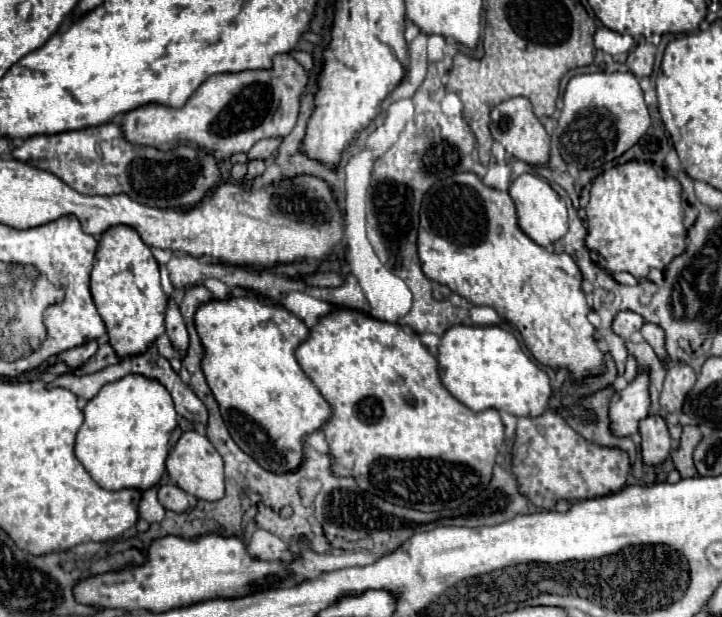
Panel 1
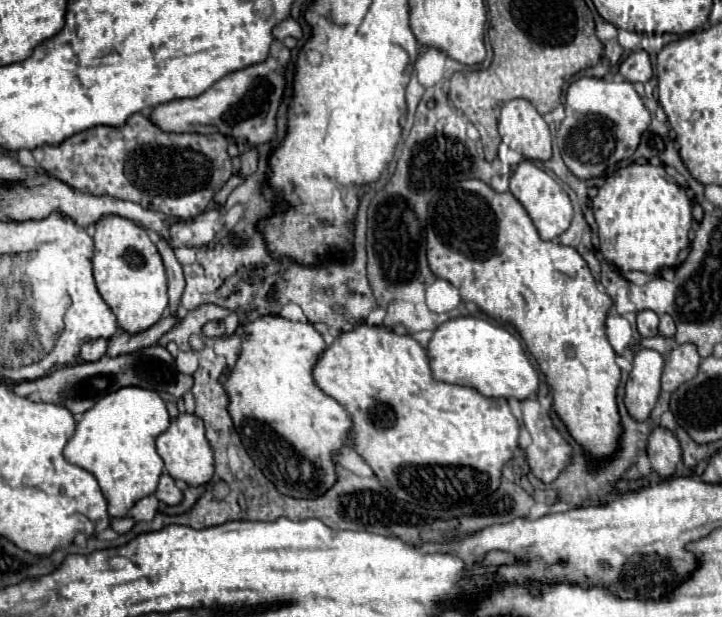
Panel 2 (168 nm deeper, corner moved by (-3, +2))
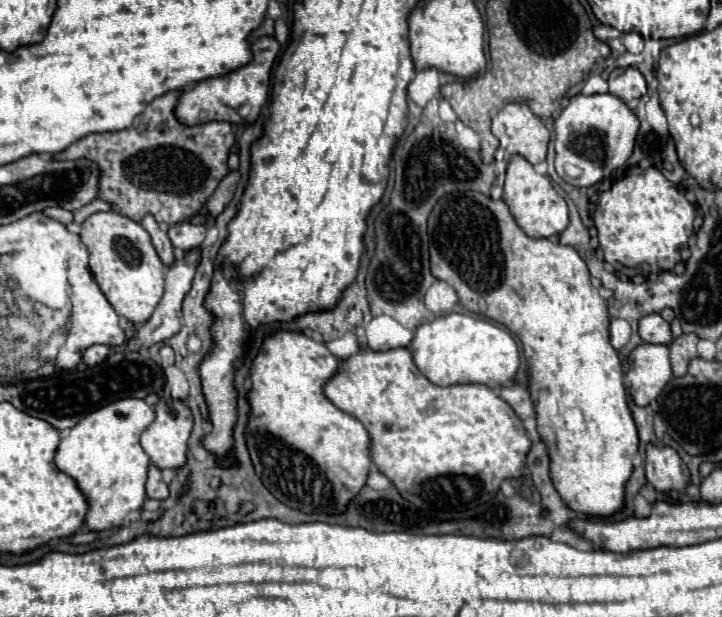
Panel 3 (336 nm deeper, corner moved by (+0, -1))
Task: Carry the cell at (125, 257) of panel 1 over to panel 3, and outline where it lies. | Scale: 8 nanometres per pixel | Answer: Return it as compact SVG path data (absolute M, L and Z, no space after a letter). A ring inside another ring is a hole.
M98 211L84 219L80 239L90 253L90 271L116 313L134 325L146 323L164 293L164 263L146 229L118 211Z

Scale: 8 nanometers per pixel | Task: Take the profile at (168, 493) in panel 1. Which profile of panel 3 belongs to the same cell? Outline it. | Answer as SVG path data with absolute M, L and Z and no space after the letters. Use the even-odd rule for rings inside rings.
M150 465L148 469L148 481L146 481L146 495L150 499L166 499L168 497L168 485L162 481L162 475L160 475L160 469Z

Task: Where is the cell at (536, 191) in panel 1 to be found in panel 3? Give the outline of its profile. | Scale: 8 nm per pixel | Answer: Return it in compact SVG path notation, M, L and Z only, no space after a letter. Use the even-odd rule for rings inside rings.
M512 155L508 163L506 181L504 181L504 201L510 213L514 215L518 227L530 237L552 237L562 233L568 225L566 201L556 193L550 179L546 175L536 173L534 167L522 155Z

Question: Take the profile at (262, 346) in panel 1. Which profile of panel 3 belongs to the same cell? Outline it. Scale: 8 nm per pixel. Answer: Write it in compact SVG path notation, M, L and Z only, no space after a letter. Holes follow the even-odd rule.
M278 331L264 341L250 373L252 389L248 393L248 401L252 411L246 427L246 441L254 469L264 487L278 501L302 513L344 513L346 505L366 485L372 465L370 435L366 427L352 415L340 411L324 395L324 385L330 377L336 375L338 367L340 361L326 349L324 343L318 343L304 333Z

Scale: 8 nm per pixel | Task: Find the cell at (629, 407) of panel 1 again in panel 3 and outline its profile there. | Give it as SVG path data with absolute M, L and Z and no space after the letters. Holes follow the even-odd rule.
M638 345L628 357L630 395L636 405L648 405L658 397L666 381L672 377L670 357L666 345Z

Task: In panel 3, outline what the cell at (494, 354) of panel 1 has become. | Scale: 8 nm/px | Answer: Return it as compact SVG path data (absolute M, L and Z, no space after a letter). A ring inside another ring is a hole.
M448 313L434 321L418 325L408 345L412 359L420 373L434 385L448 387L456 383L480 383L500 387L514 381L520 367L518 345L512 335L492 321L478 319L464 313Z

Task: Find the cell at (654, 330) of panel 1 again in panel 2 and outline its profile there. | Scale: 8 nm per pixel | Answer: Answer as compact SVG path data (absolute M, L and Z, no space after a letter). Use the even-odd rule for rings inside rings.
M663 314L659 320L659 336L663 338L673 338L675 336L675 324L669 314Z

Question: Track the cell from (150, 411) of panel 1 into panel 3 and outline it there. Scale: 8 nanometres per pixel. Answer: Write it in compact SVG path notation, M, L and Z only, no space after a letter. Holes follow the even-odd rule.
M120 399L90 415L86 415L76 427L62 437L54 463L62 473L78 481L78 489L86 493L90 501L90 513L86 513L88 531L106 531L120 527L130 511L142 509L146 499L146 475L150 457L140 447L140 433L154 421L154 409L142 399Z

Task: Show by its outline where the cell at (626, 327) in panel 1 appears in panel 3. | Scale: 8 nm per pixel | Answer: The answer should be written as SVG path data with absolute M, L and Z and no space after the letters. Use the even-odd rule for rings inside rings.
M658 313L644 315L640 319L640 337L646 343L664 343L664 345L670 345L672 343L670 323L666 319L662 319Z

